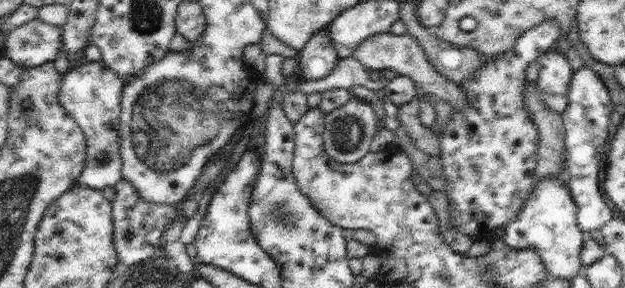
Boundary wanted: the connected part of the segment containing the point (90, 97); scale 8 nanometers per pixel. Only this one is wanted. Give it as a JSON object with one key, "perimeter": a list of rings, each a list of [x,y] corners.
{"perimeter":[[[102,59],[86,64],[64,74],[58,91],[60,106],[74,118],[86,138],[86,164],[78,183],[86,187],[104,189],[122,180],[122,159],[119,148],[121,96],[125,82],[108,68]]]}

